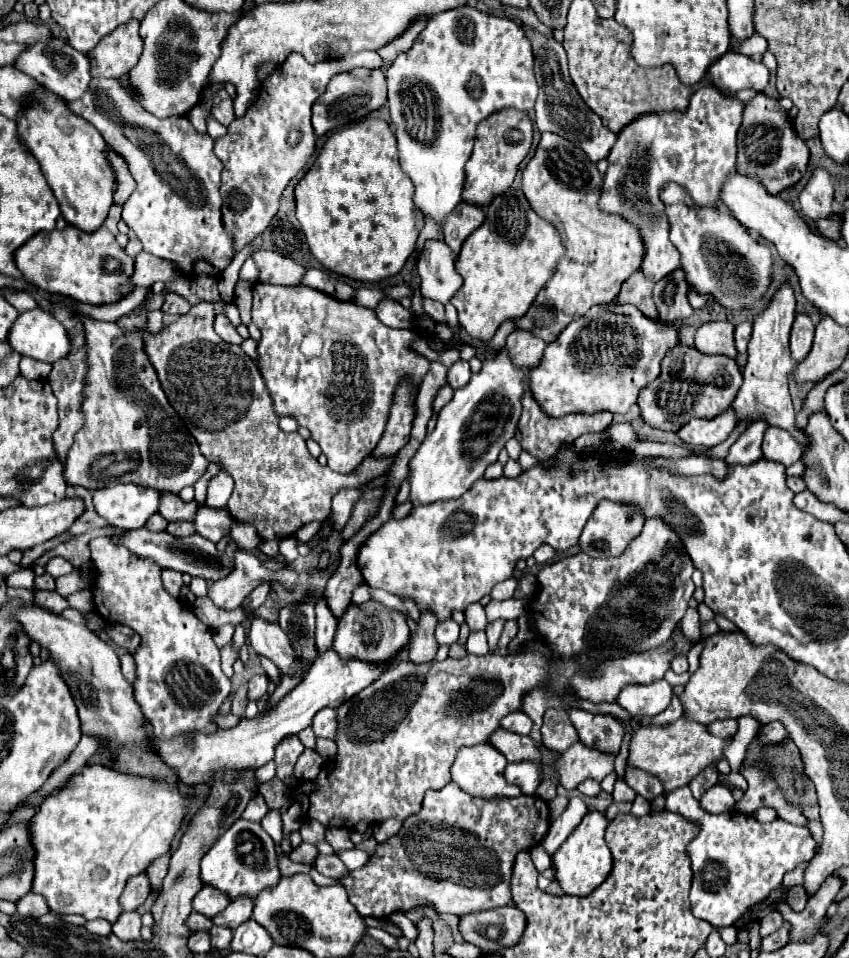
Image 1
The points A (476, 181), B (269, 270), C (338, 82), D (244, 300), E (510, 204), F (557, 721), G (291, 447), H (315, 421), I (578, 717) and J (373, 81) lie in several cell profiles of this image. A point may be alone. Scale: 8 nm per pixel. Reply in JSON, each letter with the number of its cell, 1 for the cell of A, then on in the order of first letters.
{"A":1,"B":2,"C":3,"D":4,"E":5,"F":6,"G":7,"H":8,"I":9,"J":3}

